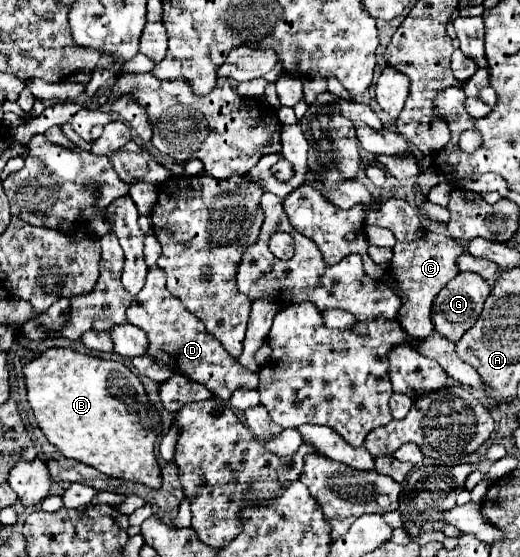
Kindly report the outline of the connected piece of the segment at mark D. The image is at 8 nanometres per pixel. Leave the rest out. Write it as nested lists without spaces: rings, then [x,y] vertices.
[[[152,267],[146,277],[146,285],[136,295],[134,303],[128,307],[126,317],[132,325],[146,331],[150,339],[148,355],[154,359],[164,361],[172,371],[178,371],[186,375],[188,379],[194,379],[200,385],[206,385],[206,389],[222,401],[228,401],[230,395],[238,387],[254,387],[254,373],[240,367],[240,363],[206,331],[204,323],[186,311],[186,307],[166,289],[166,275],[162,269]]]

